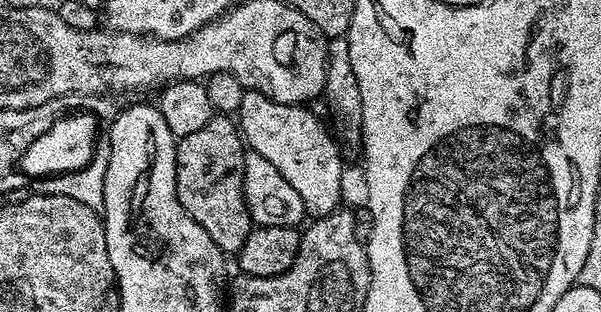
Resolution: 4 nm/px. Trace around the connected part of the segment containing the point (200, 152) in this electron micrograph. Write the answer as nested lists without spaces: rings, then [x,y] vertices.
[[[228,114],[213,115],[212,121],[194,134],[176,141],[176,189],[182,210],[214,238],[225,254],[238,254],[253,230],[252,215],[244,201],[246,145],[237,121]]]

